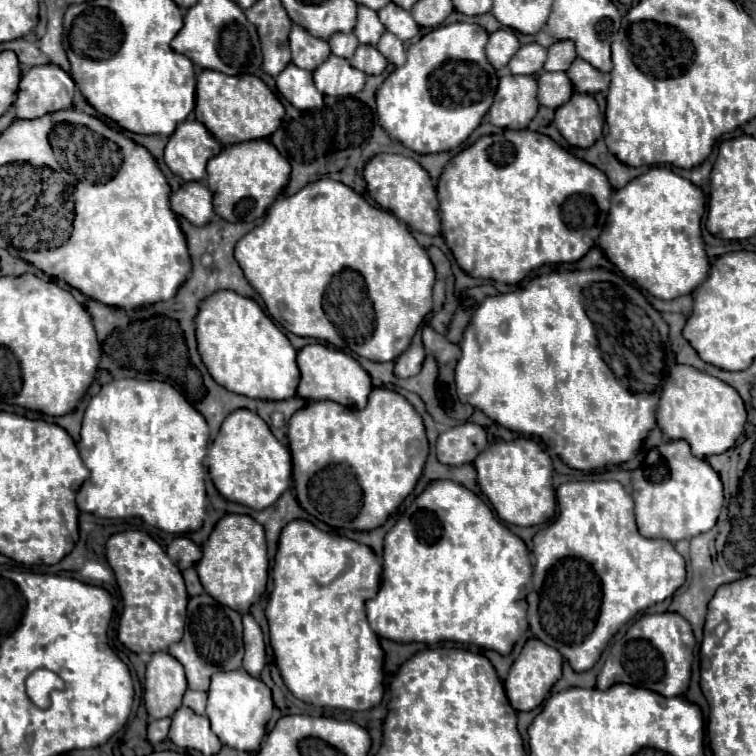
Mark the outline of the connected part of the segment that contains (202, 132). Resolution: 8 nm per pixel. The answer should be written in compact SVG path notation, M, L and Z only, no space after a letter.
M182 121L182 125L170 135L164 149L164 161L170 171L184 181L202 181L206 179L208 159L218 155L220 149L222 145L202 123Z

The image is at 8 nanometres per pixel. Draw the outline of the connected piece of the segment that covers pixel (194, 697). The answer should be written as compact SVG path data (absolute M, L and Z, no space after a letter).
M186 689L184 693L184 705L194 709L198 715L204 715L204 709L206 709L206 691L194 691L194 689Z

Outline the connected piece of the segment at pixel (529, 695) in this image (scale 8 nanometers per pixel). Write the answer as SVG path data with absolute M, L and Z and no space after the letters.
M536 637L528 639L526 645L522 647L518 659L512 663L510 673L504 681L506 695L512 703L512 707L516 711L532 711L534 707L538 707L546 699L546 695L550 693L552 685L560 679L560 675L562 675L562 655L554 647L542 643Z

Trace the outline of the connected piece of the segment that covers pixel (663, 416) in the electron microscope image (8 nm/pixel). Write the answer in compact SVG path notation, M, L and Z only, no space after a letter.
M674 365L664 383L656 409L656 421L668 439L686 439L696 457L710 457L728 451L744 431L746 409L734 387L694 369L690 365Z

